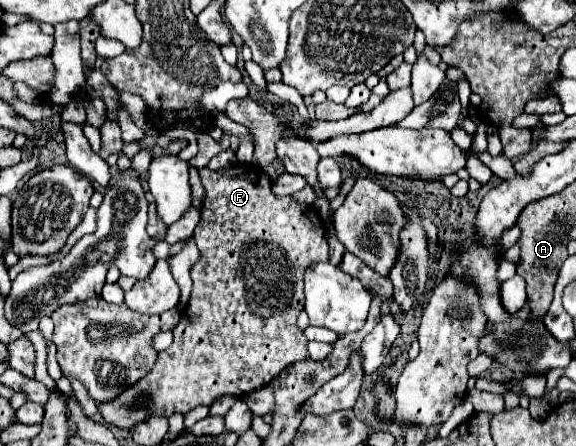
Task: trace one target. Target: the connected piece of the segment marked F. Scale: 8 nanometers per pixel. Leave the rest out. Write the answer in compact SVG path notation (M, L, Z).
M236 163L236 165L232 165L228 169L220 169L220 171L200 169L200 179L202 179L202 185L206 189L206 197L204 197L204 205L202 205L202 211L200 211L200 223L196 225L194 235L192 235L196 245L198 245L198 249L200 249L200 259L190 269L194 287L192 287L192 293L190 293L188 307L184 309L184 313L180 315L178 325L174 327L174 341L172 341L172 345L158 353L158 361L152 367L152 371L148 375L144 375L140 381L136 381L134 385L126 387L116 399L106 401L106 403L98 403L98 413L102 415L104 423L110 423L110 425L116 425L116 427L122 427L122 429L134 429L136 423L140 423L144 419L150 419L154 415L164 415L164 417L170 417L174 413L182 413L184 415L186 411L190 411L190 409L194 409L198 405L210 405L214 399L218 399L222 395L244 397L246 393L268 385L286 367L294 365L296 361L304 361L304 359L310 357L308 349L306 349L308 339L306 339L304 331L298 329L296 319L298 319L298 313L304 309L304 271L310 265L314 265L314 263L328 261L328 241L326 241L326 225L324 225L324 221L320 219L320 215L316 213L314 207L310 207L310 205L304 207L302 203L298 203L292 197L276 195L272 191L270 177L260 167L256 167L252 163L246 163L246 165Z

